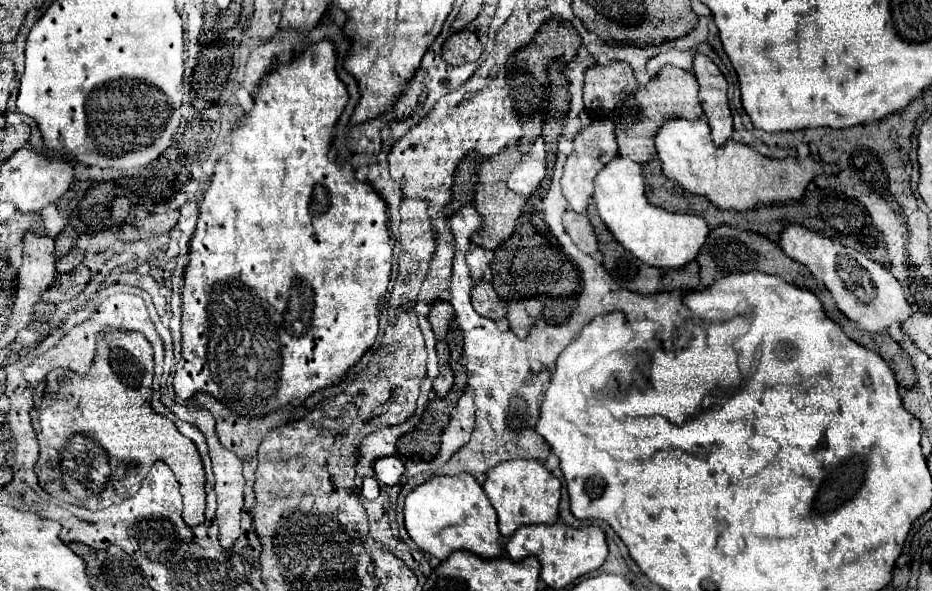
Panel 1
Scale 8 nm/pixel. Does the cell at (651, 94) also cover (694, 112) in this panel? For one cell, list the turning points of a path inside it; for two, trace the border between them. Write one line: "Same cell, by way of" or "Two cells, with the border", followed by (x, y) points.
Same cell, by way of (671, 105)

